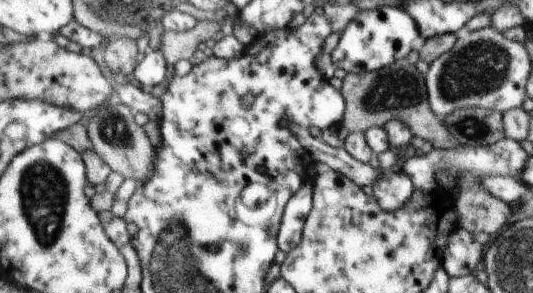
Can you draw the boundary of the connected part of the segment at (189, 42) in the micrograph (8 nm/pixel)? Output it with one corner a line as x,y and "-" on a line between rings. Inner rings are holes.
200,20
193,30
164,30
159,51
165,55
168,63
174,66
182,59
190,60
195,57
198,45
202,41
212,39
220,31
220,24

